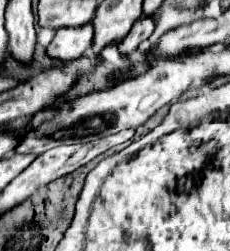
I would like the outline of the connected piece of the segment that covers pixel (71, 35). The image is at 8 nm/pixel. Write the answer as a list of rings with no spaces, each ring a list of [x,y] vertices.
[[[91,22],[77,28],[59,28],[53,42],[47,46],[47,54],[59,60],[75,60],[93,44]]]

